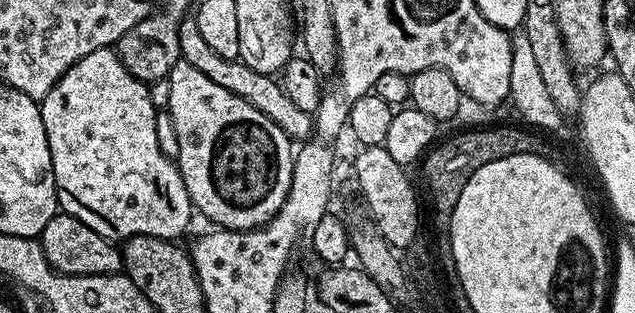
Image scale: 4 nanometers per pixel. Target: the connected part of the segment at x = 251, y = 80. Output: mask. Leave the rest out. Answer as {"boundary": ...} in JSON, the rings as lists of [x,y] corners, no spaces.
{"boundary":[[[185,18],[179,21],[178,27],[180,30],[180,55],[186,62],[190,62],[190,66],[194,66],[194,70],[202,70],[202,74],[206,74],[206,78],[210,78],[210,82],[218,82],[218,86],[238,94],[238,98],[242,98],[246,102],[250,102],[250,106],[262,110],[262,114],[266,114],[266,118],[270,118],[280,126],[293,141],[304,142],[313,135],[313,117],[306,110],[298,110],[298,106],[294,106],[294,102],[290,102],[283,87],[277,81],[275,84],[272,76],[258,74],[258,70],[250,70],[250,66],[243,64],[240,59],[227,60],[215,53],[214,50],[210,50],[210,46],[203,41],[202,34],[198,34],[195,19]]]}

